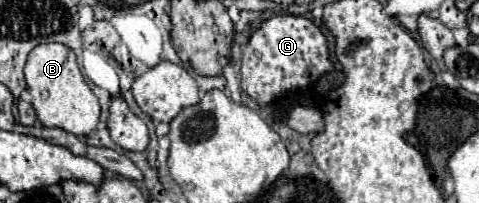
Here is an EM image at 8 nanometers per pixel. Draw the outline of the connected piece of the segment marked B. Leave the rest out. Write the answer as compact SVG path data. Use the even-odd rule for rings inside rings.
M63 44L37 46L27 58L25 80L27 80L27 90L33 96L37 118L43 126L61 128L77 136L89 136L89 132L97 128L101 114L99 100L87 86L77 66L77 58L69 48L65 48Z

